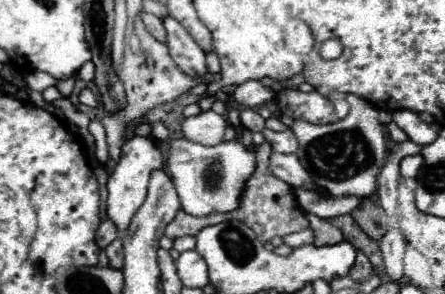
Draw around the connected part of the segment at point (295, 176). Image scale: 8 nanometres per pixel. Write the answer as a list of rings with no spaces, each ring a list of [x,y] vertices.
[[[272,153],[270,155],[270,171],[278,179],[286,181],[292,187],[312,187],[312,179],[308,171],[300,165],[298,157],[294,153],[282,155],[282,153]]]

